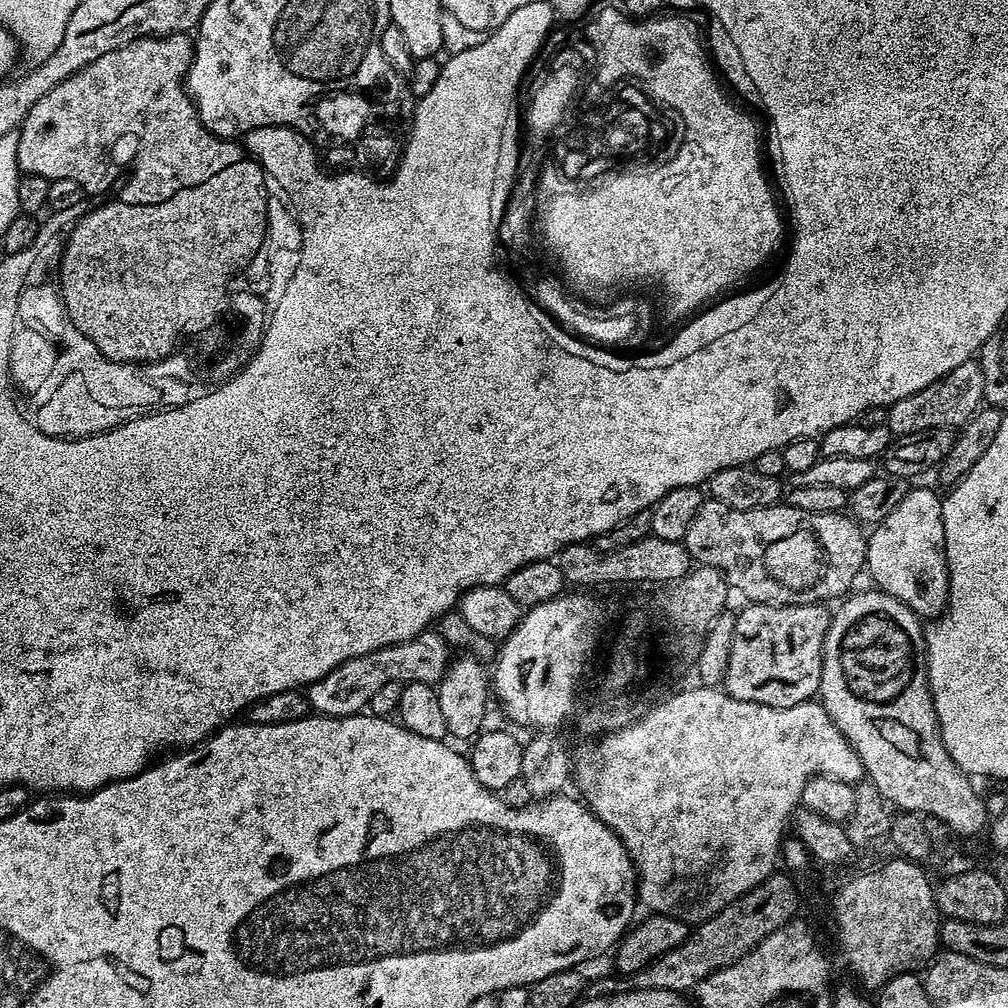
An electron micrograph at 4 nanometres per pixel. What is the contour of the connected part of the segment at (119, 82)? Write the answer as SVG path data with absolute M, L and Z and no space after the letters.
M173 32L170 36L146 36L118 50L110 50L110 54L102 54L102 58L94 58L90 66L78 70L70 78L58 82L54 90L50 90L26 114L24 123L18 129L18 166L21 173L29 176L41 176L43 180L53 181L58 179L73 179L81 184L85 193L100 196L103 192L109 192L109 197L115 198L121 204L157 204L166 202L178 190L186 190L195 184L206 182L206 178L214 178L226 166L234 166L234 162L245 159L246 152L235 139L216 136L200 120L200 114L196 109L196 103L189 96L186 87L188 71L192 65L192 53L194 51L194 40L191 35L183 32Z

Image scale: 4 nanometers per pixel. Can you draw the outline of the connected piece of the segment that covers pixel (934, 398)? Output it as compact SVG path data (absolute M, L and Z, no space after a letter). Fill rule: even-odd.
M970 359L956 366L950 374L907 398L889 405L888 428L897 436L909 436L932 428L960 428L972 419L984 400L985 378L979 361Z

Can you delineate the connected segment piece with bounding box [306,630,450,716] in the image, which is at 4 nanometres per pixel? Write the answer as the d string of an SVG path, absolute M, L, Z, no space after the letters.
M425 630L408 640L382 645L372 652L337 665L322 679L308 685L306 695L309 709L322 716L355 716L368 708L370 698L387 680L399 684L435 685L444 676L450 663L450 649L444 637L436 630Z

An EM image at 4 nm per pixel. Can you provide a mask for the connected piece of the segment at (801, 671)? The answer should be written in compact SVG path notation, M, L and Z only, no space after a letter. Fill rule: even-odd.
M824 602L810 604L757 604L739 609L734 626L734 642L730 662L726 666L723 691L742 702L758 702L762 706L798 706L798 702L813 699L820 691L824 639L832 621L832 612Z

